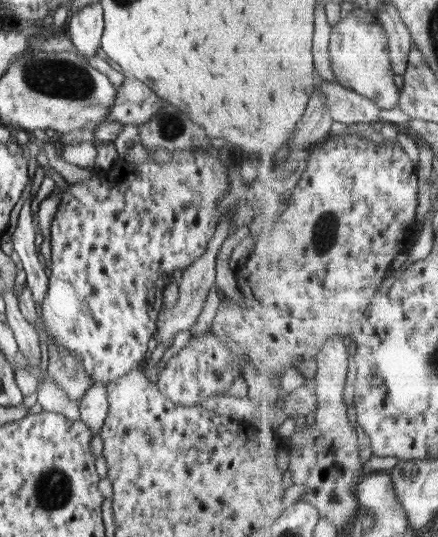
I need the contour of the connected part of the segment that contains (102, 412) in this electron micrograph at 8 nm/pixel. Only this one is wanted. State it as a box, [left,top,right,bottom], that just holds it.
[79,383,108,435]

